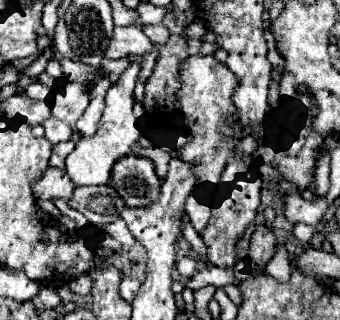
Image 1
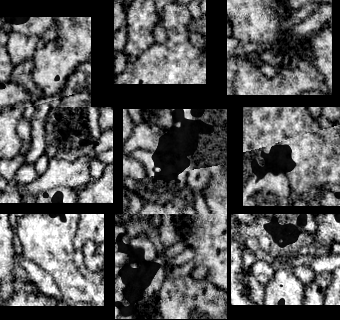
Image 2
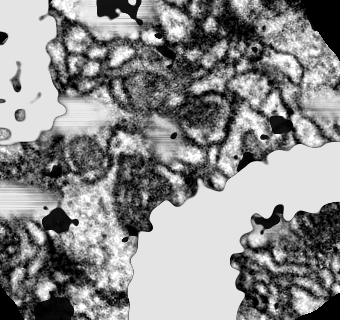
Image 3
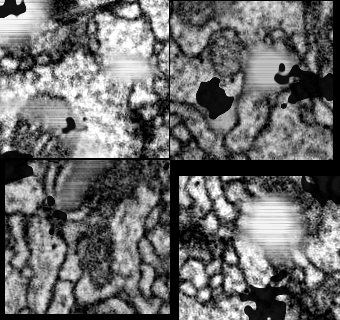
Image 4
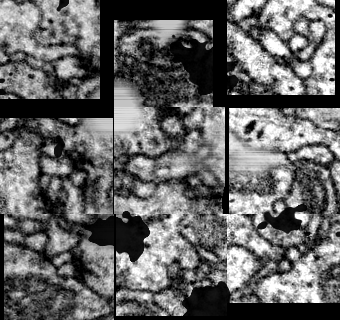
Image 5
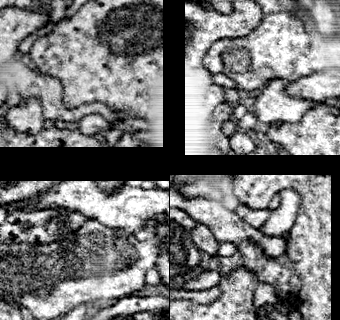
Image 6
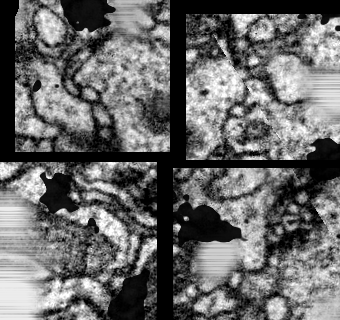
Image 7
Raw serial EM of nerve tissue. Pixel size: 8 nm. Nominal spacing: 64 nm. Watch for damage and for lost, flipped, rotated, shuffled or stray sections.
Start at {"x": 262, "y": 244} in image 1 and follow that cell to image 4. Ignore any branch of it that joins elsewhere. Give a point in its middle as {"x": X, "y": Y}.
{"x": 254, "y": 111}

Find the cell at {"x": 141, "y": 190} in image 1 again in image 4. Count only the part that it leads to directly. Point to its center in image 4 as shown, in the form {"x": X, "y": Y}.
{"x": 289, "y": 187}

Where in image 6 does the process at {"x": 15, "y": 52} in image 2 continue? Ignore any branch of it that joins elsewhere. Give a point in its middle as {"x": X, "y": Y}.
{"x": 180, "y": 217}

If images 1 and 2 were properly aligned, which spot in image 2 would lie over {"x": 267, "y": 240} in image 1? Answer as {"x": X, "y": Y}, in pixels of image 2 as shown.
{"x": 147, "y": 2}

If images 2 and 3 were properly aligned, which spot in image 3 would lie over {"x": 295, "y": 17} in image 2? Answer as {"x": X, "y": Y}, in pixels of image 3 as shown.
{"x": 210, "y": 30}

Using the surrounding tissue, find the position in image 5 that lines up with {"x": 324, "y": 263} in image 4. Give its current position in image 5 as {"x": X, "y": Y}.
{"x": 33, "y": 172}

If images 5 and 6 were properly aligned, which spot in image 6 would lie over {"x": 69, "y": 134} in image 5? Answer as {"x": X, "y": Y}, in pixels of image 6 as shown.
{"x": 278, "y": 276}

